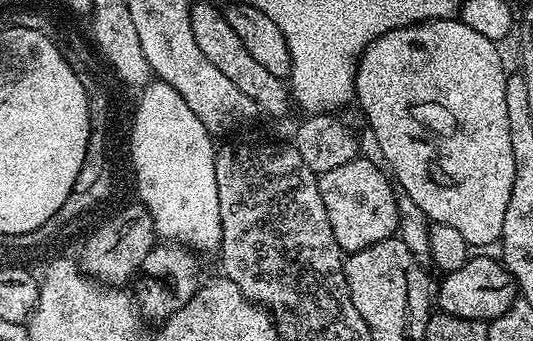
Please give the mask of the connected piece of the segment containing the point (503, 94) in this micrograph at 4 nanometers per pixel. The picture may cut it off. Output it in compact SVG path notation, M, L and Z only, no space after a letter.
M457 16L430 22L415 22L412 26L392 30L375 39L361 55L353 81L356 105L361 105L366 118L364 121L368 128L375 132L379 148L385 157L385 166L395 179L400 193L410 198L425 213L430 223L451 224L451 228L456 228L463 235L463 240L467 240L473 248L489 246L492 242L494 245L500 239L503 216L507 212L507 200L511 200L511 184L515 184L515 156L511 152L511 128L507 124L507 69L505 70L505 62L497 49L498 43L487 40L487 36L474 32L472 28L467 28L467 24L463 24Z

